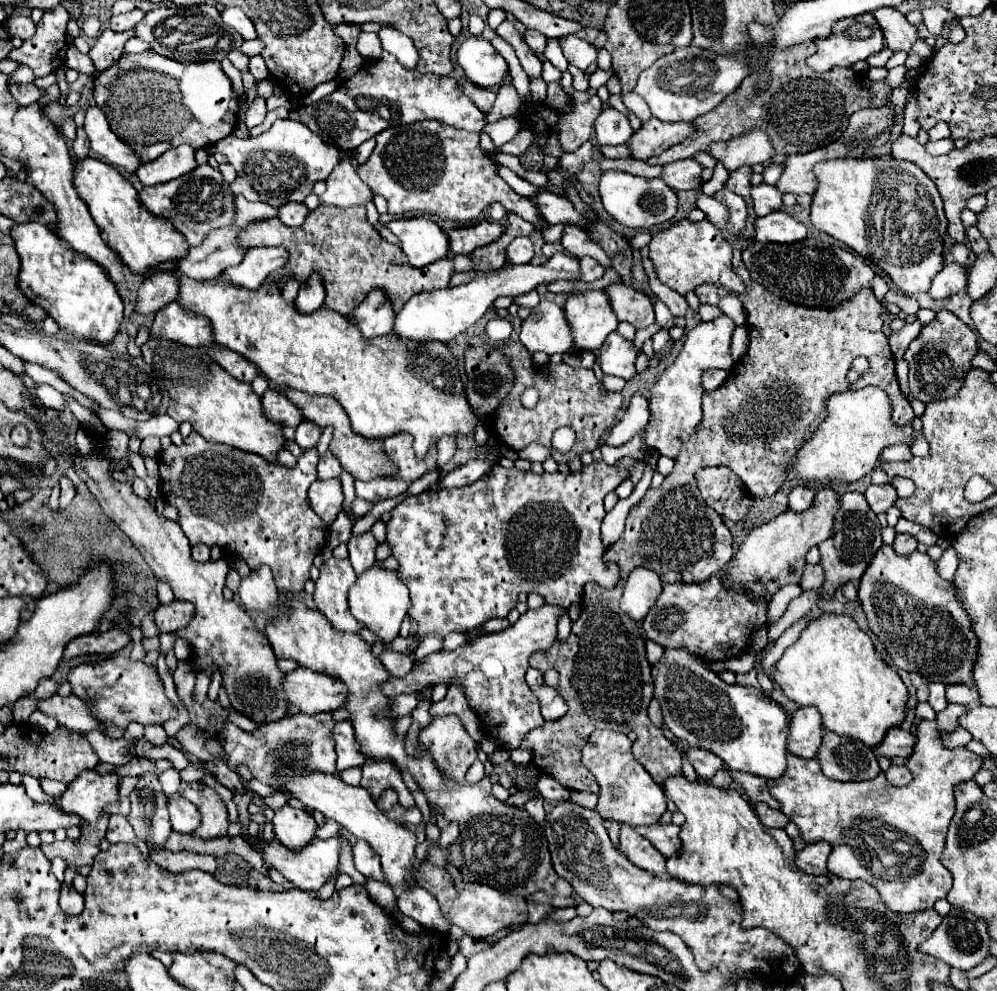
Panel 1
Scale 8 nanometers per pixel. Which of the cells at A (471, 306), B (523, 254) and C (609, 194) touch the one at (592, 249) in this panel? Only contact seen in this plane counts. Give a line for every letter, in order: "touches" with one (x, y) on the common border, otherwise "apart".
A: touches (571, 254)
B: apart
C: apart

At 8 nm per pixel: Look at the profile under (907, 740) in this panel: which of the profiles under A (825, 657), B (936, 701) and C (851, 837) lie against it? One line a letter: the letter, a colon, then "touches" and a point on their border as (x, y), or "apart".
A: touches (884, 734)
B: apart
C: touches (912, 748)

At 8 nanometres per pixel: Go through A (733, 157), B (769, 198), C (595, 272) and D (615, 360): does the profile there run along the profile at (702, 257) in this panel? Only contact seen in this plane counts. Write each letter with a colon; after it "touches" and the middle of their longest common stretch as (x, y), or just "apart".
A: apart
B: apart
C: apart
D: apart

